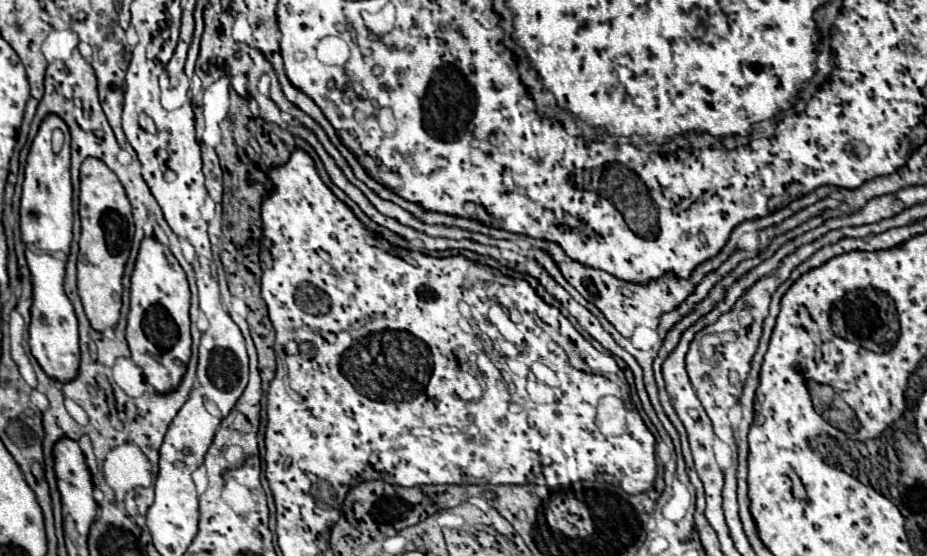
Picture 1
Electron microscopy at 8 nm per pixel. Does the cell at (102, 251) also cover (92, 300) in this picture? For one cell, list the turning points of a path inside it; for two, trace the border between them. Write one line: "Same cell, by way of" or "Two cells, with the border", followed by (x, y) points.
Same cell, by way of (99, 297)

